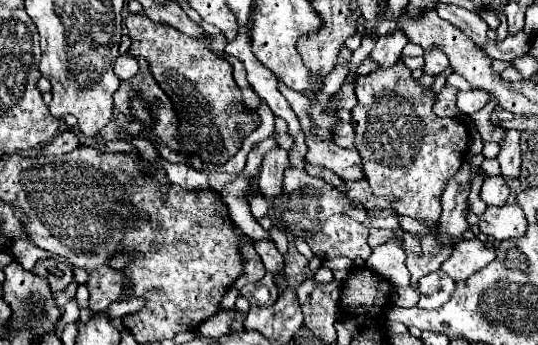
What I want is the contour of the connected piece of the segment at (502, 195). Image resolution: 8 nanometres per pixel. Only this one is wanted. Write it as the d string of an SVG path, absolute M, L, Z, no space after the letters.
M486 177L480 197L486 205L504 205L510 195L510 187L502 177Z

